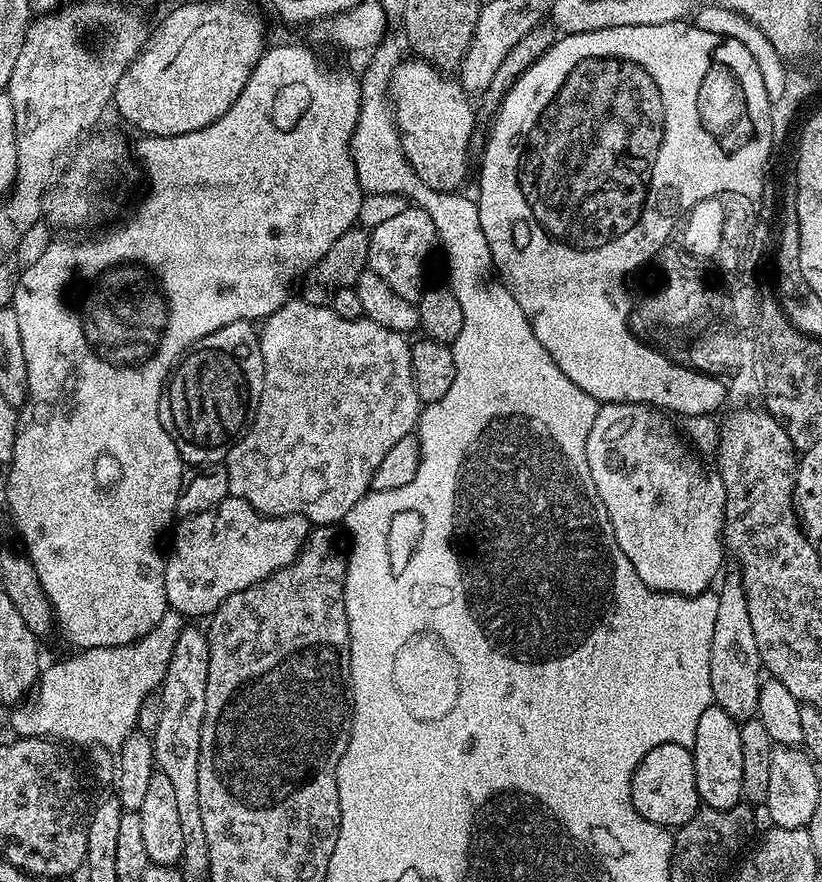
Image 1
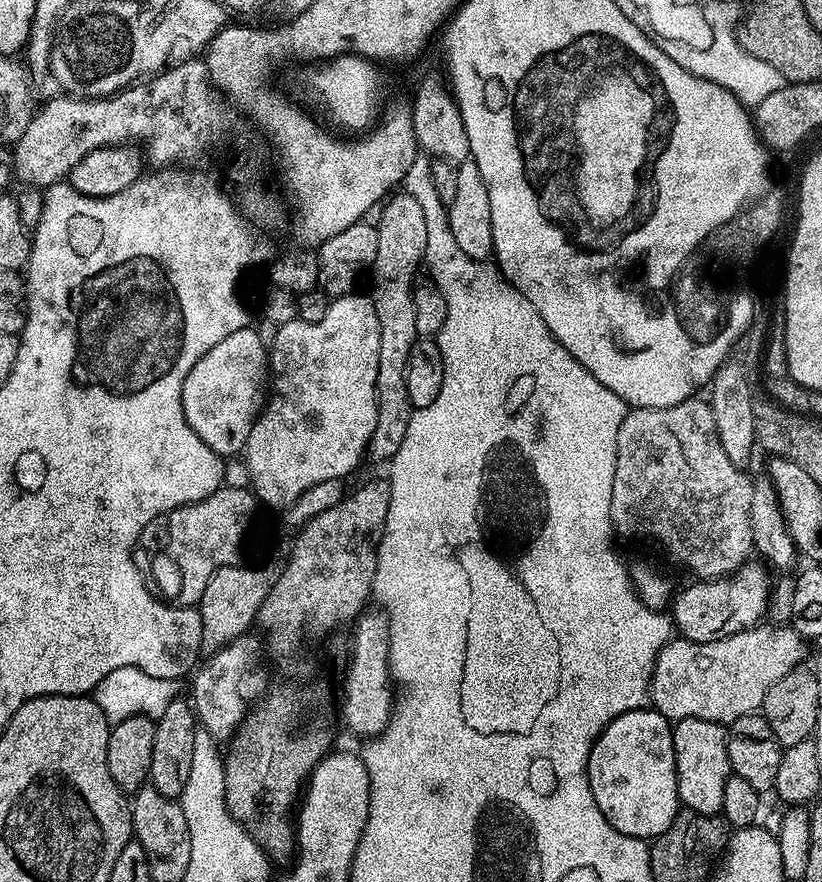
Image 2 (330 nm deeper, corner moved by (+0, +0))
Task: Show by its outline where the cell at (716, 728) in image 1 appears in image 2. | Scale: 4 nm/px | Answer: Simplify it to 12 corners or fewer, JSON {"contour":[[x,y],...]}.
{"contour":[[725,725],[672,729],[680,803],[715,816],[733,775]]}

